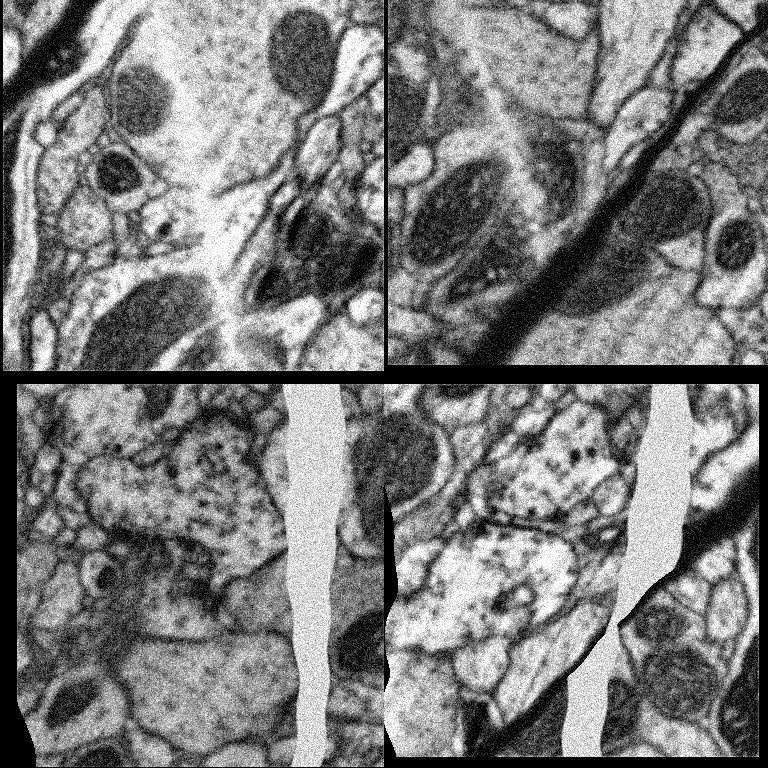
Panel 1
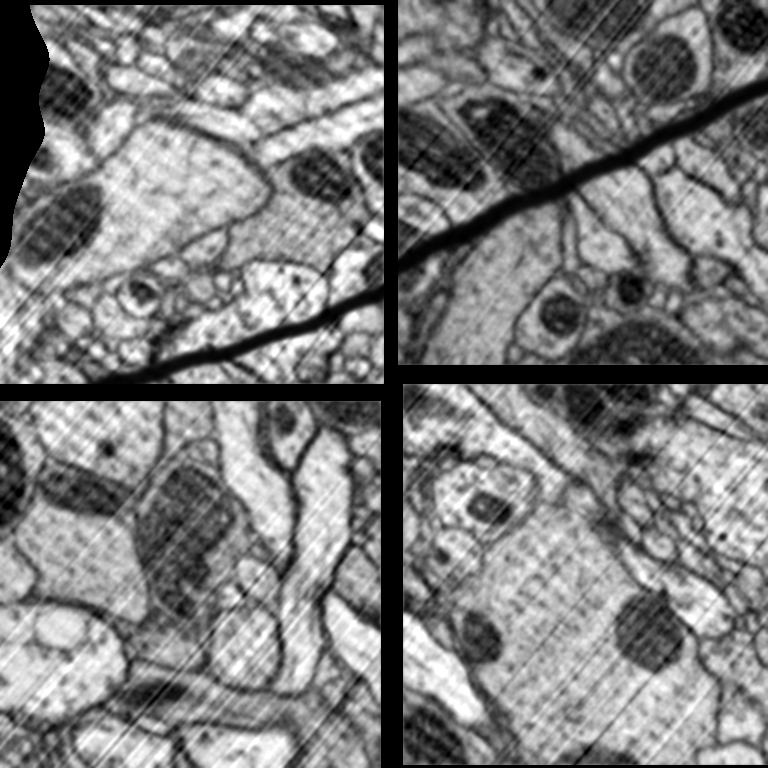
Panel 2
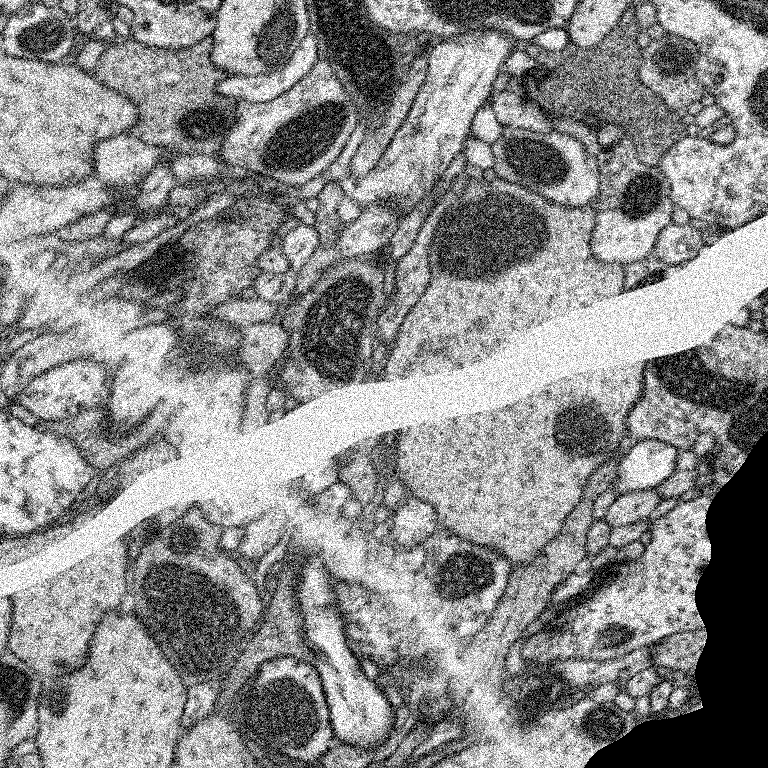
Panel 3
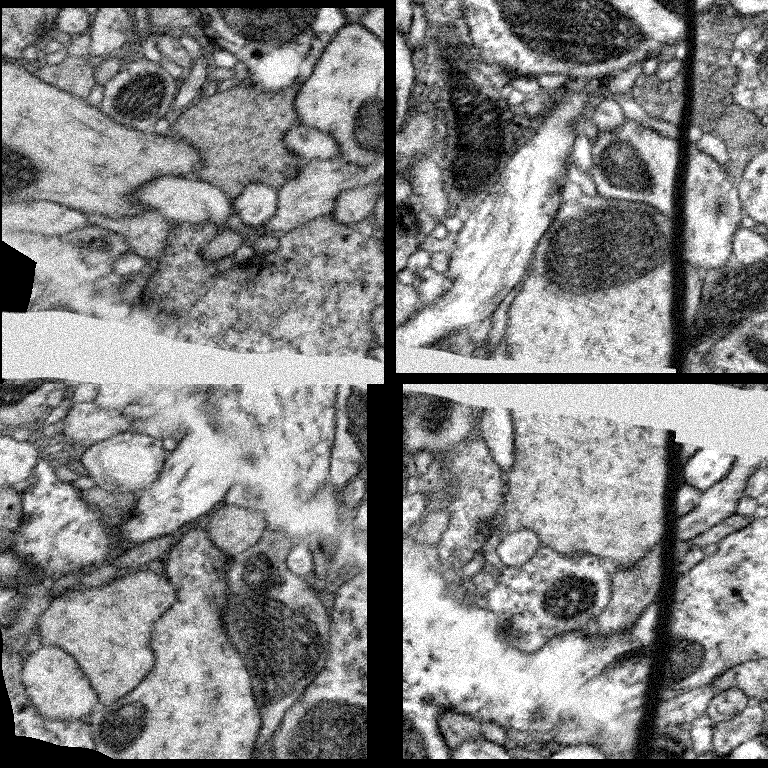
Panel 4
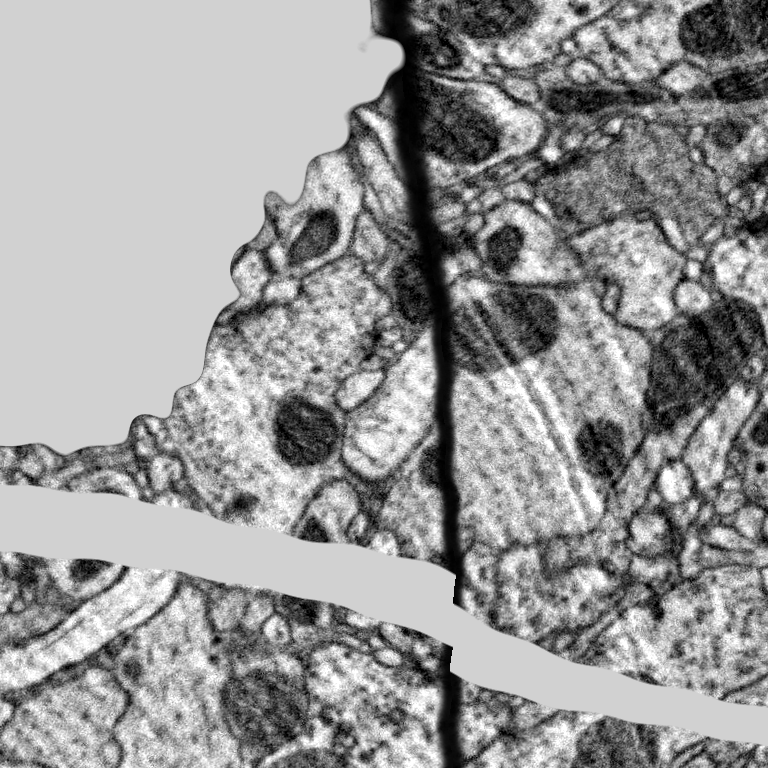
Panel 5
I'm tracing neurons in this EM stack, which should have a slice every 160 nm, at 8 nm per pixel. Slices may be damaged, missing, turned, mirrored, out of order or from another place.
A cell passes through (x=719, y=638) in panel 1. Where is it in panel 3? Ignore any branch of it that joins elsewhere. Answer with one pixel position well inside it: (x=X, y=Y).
(x=264, y=535)

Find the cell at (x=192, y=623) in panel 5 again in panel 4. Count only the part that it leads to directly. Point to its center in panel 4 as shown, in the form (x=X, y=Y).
(x=172, y=752)

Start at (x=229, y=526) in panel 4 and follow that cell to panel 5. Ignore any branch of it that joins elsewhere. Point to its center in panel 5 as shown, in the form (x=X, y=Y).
(x=229, y=605)

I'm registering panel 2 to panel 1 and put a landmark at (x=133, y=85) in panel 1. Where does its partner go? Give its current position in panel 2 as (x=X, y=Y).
(x=480, y=633)

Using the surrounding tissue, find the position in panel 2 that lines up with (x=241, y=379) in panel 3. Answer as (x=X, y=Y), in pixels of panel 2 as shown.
(x=304, y=707)

